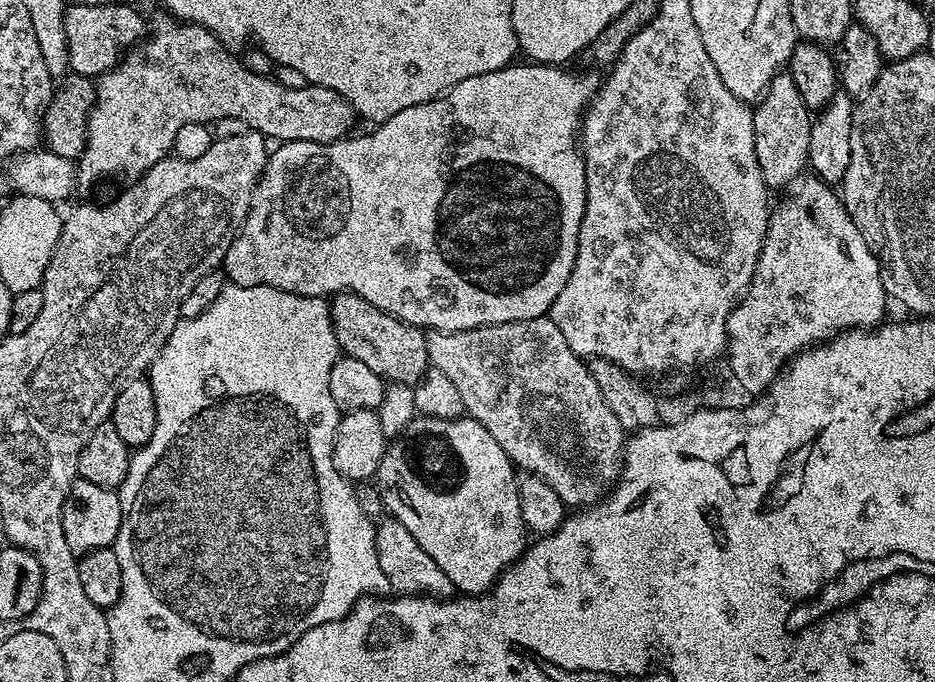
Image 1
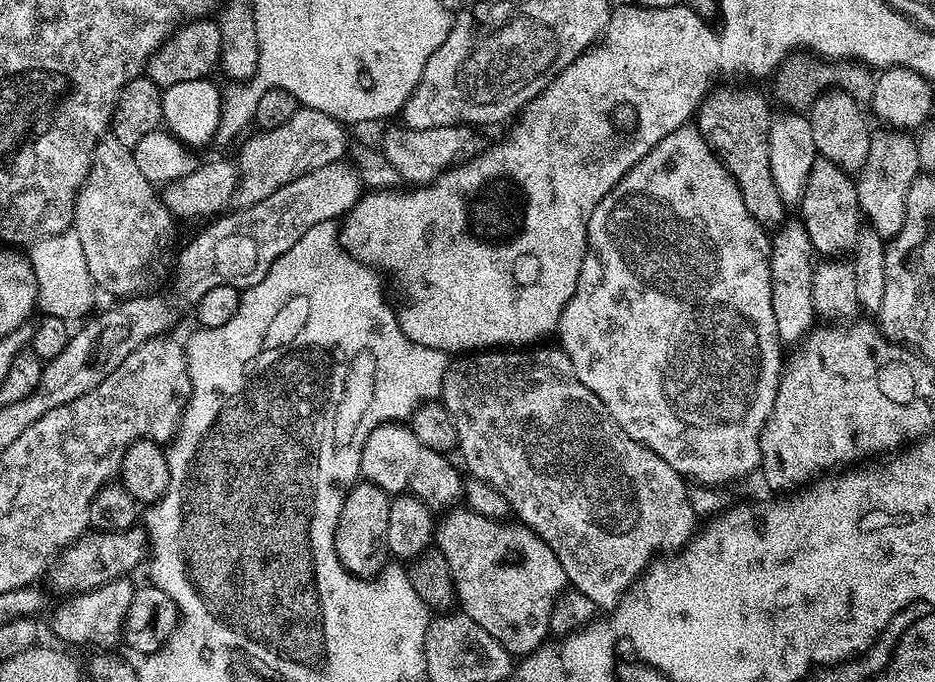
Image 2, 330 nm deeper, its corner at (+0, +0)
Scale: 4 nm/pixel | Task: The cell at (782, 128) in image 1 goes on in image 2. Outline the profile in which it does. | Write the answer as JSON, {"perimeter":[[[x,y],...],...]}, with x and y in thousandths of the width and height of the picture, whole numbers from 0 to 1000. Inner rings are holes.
{"perimeter":[[[858,328],[842,330],[834,346],[827,348],[822,381],[825,384],[825,441],[829,478],[835,506],[851,504],[860,497],[873,474],[870,443],[871,371],[865,345]]]}

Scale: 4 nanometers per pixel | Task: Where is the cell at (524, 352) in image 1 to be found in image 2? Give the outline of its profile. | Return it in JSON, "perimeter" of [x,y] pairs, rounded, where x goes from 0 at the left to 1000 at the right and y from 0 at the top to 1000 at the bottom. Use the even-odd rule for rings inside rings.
{"perimeter":[[[573,507],[568,513],[514,513],[508,519],[493,521],[480,532],[473,554],[470,585],[486,619],[490,664],[492,663],[493,672],[496,673],[495,685],[497,688],[501,685],[508,702],[524,711],[533,724],[537,724],[551,761],[571,783],[575,783],[575,789],[580,789],[580,795],[584,795],[584,801],[593,806],[597,824],[601,824],[601,836],[605,836],[607,856],[615,867],[627,871],[627,877],[631,877],[631,883],[635,883],[639,893],[646,894],[650,890],[653,893],[672,874],[674,864],[693,837],[703,817],[707,812],[723,812],[735,804],[736,793],[745,779],[747,758],[738,739],[736,729],[738,716],[733,699],[727,698],[725,689],[717,683],[717,677],[704,672],[704,666],[674,642],[674,636],[670,636],[670,630],[665,630],[665,625],[657,619],[657,613],[646,600],[642,585],[631,578],[631,572],[627,572],[622,560],[618,560],[618,548],[614,548],[614,537],[602,510],[582,509],[586,507]]]}

